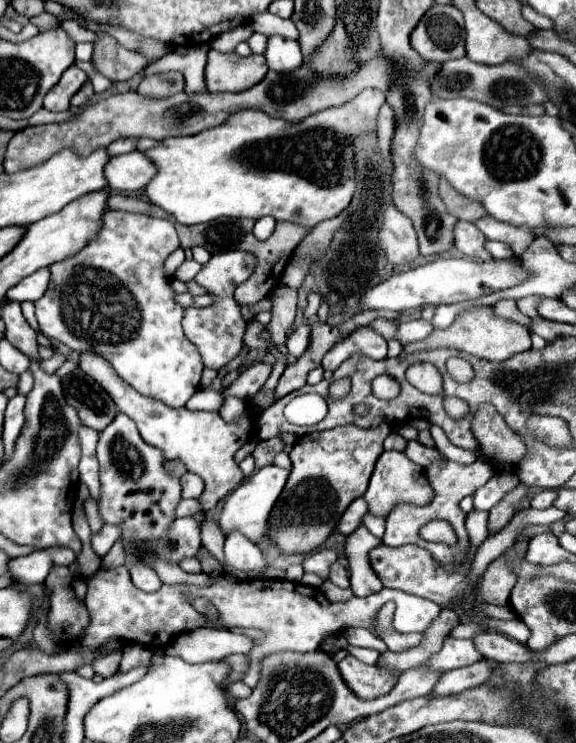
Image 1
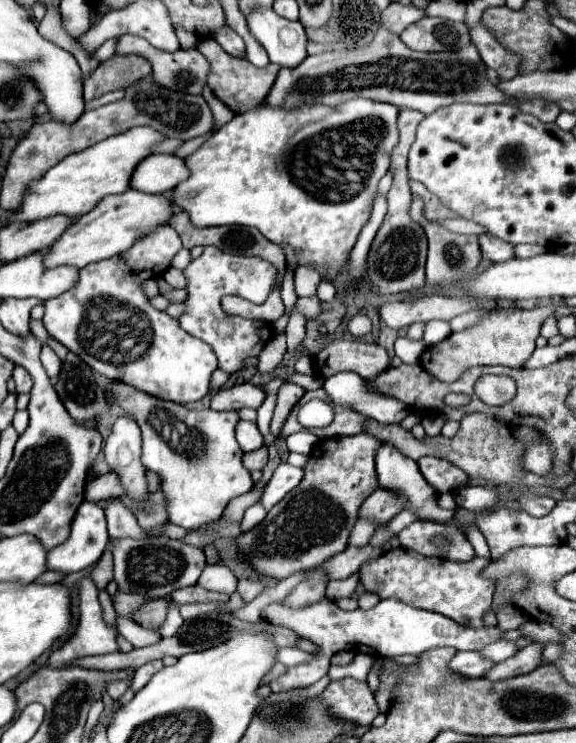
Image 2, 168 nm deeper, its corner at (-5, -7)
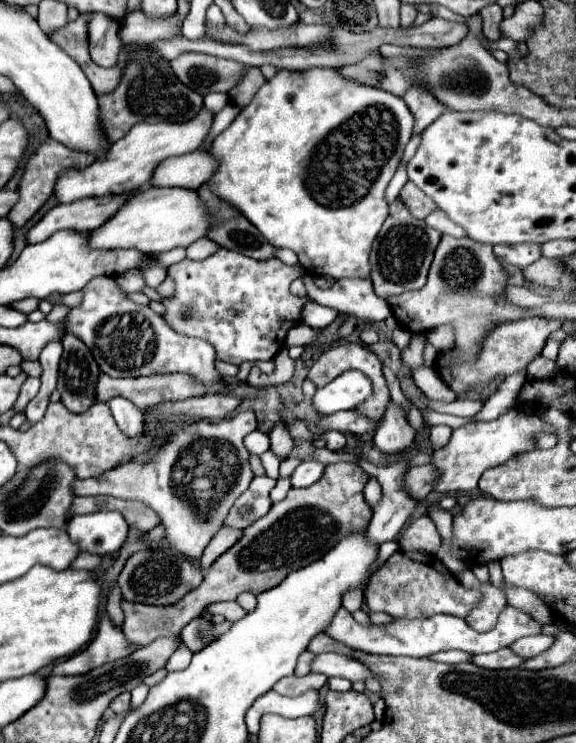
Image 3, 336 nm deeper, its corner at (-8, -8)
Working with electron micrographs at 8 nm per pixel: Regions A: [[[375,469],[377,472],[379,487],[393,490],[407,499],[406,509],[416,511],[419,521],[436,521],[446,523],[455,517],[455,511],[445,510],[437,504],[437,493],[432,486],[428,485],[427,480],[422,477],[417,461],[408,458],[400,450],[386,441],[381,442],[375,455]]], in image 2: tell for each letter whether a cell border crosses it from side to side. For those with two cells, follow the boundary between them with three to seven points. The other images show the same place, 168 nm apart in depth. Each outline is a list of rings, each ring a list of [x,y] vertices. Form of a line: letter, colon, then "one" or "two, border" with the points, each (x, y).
A: one

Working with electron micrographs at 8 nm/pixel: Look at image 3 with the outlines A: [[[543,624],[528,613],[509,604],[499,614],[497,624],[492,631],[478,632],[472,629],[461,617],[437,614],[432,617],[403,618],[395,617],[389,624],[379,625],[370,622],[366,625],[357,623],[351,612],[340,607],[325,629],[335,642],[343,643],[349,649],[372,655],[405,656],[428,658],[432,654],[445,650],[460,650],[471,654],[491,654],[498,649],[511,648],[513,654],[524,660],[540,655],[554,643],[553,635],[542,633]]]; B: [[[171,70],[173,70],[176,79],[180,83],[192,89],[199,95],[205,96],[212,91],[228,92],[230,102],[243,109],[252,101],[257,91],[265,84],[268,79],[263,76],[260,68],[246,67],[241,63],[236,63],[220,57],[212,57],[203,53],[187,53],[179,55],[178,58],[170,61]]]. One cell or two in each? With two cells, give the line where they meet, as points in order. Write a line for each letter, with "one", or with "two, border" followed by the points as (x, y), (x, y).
A: two, border (540, 634), (521, 636), (510, 647)
B: two, border (247, 68), (241, 78), (227, 91)

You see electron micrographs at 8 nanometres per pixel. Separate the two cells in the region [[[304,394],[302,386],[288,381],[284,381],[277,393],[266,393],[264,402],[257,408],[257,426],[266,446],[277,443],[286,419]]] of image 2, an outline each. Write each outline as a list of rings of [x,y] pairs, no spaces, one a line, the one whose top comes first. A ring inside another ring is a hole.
[[[284,381],[280,386],[277,392],[273,418],[270,422],[270,432],[274,437],[281,437],[281,431],[286,419],[304,394],[304,388],[299,384]]]
[[[268,392],[260,408],[257,408],[257,426],[266,446],[276,444],[277,437],[270,432],[270,422],[273,418],[277,393]]]

